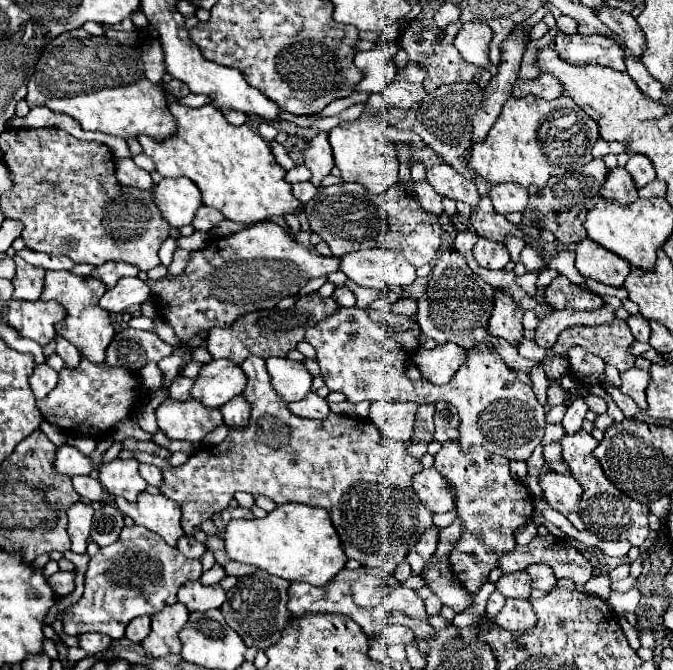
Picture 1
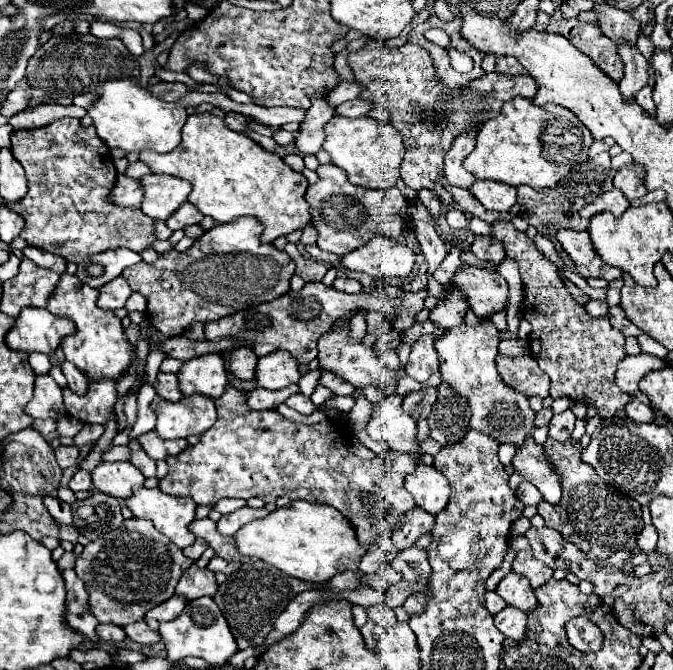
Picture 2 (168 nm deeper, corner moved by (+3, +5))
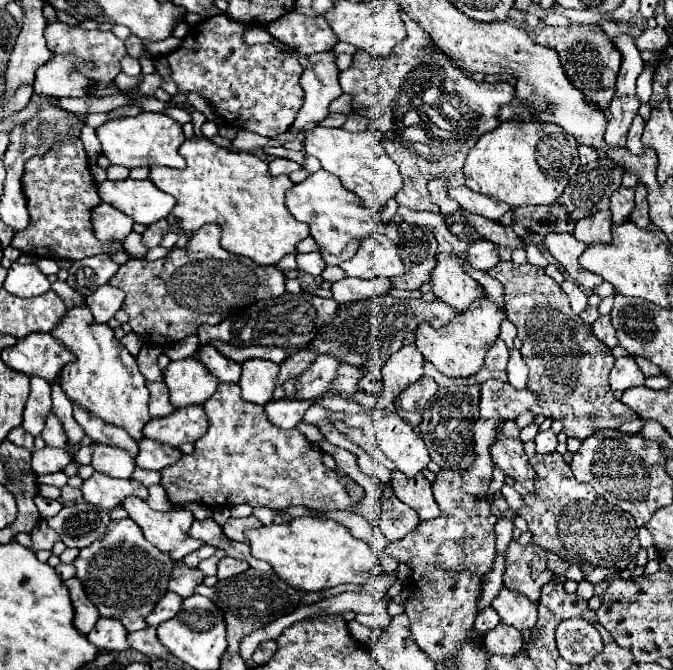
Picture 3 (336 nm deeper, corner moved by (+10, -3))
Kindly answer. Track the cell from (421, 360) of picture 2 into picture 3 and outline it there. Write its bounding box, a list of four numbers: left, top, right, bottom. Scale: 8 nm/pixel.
[378,345,424,409]

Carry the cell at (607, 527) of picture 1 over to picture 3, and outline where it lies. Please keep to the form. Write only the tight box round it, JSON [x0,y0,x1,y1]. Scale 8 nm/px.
[514,451,640,583]

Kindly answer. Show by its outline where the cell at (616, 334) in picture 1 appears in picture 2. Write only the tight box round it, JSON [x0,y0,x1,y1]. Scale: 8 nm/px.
[491,219,631,419]

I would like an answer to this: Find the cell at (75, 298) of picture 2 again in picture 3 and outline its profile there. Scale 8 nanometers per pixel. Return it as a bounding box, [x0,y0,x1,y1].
[52,305,150,443]

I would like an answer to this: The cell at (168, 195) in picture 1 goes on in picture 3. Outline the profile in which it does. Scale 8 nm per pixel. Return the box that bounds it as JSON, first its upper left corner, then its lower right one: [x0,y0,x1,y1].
[98,177,176,225]

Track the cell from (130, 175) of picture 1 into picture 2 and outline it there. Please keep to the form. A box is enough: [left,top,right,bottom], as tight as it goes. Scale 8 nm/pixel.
[111,175,143,207]

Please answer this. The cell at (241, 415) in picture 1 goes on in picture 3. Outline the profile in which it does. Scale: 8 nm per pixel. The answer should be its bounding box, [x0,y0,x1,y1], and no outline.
[298,355,340,399]

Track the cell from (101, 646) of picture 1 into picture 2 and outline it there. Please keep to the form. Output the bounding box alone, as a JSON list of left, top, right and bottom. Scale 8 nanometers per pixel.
[95,625,125,643]

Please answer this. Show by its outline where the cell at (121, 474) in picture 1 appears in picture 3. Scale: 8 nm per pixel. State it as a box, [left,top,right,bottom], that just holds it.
[82,473,148,509]

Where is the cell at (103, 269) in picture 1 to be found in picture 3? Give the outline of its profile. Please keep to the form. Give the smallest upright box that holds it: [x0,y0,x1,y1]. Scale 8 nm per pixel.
[66,253,120,297]

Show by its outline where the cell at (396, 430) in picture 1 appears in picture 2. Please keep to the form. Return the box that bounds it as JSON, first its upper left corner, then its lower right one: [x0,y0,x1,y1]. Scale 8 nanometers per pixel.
[369,395,421,455]

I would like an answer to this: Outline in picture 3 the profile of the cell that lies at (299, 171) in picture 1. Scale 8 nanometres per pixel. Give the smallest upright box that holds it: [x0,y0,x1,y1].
[270,159,300,175]

